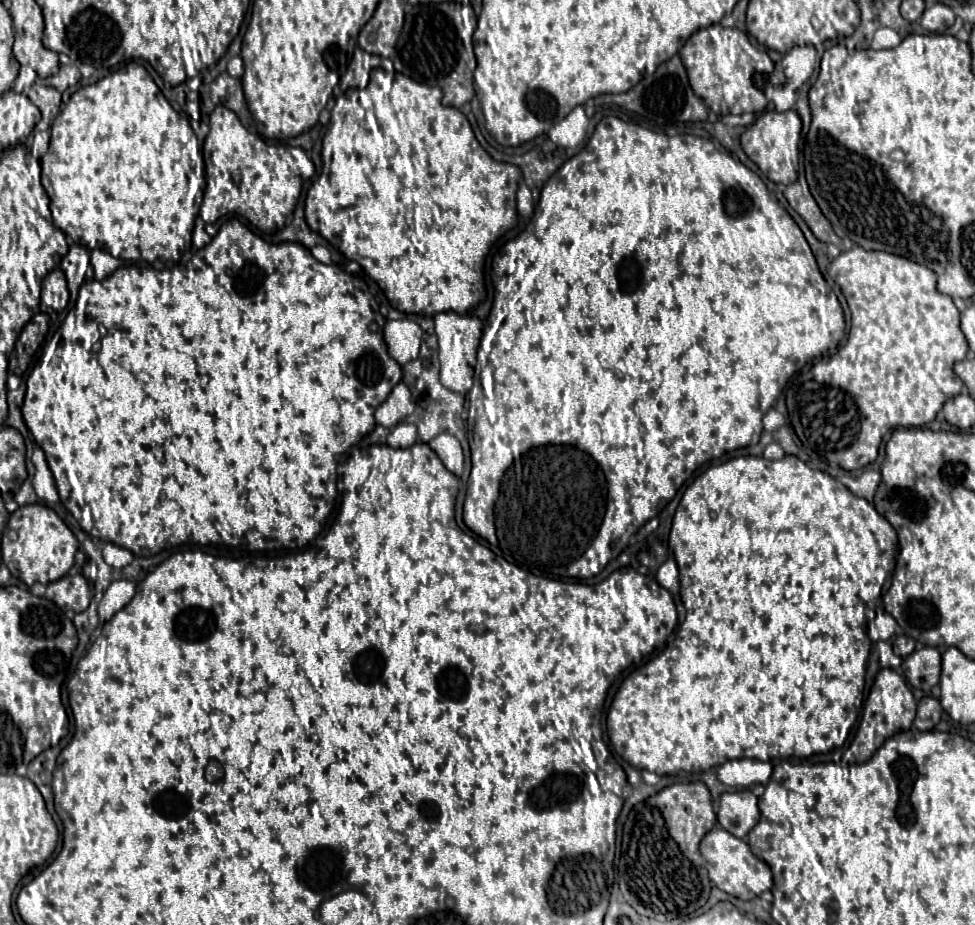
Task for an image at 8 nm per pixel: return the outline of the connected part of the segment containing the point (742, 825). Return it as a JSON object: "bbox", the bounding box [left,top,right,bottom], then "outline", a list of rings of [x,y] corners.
{"bbox":[718,790,760,838],"outline":[[[750,790],[726,792],[720,796],[718,824],[732,832],[736,838],[744,838],[760,820],[758,798]]]}

